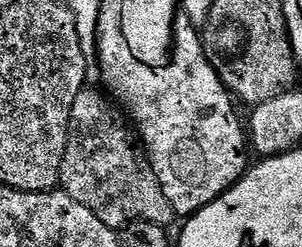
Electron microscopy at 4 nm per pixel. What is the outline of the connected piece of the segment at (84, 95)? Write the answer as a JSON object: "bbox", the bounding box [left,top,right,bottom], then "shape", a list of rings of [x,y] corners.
{"bbox":[59,89,173,229],"shape":[[[91,89],[78,93],[70,109],[68,140],[59,186],[67,195],[74,197],[78,205],[86,205],[86,209],[90,209],[90,213],[94,213],[102,225],[113,229],[123,229],[131,223],[165,225],[173,222],[172,207],[166,201],[156,176],[146,166],[138,147],[136,152],[120,120],[121,112],[115,109],[107,94],[99,95]]]}

